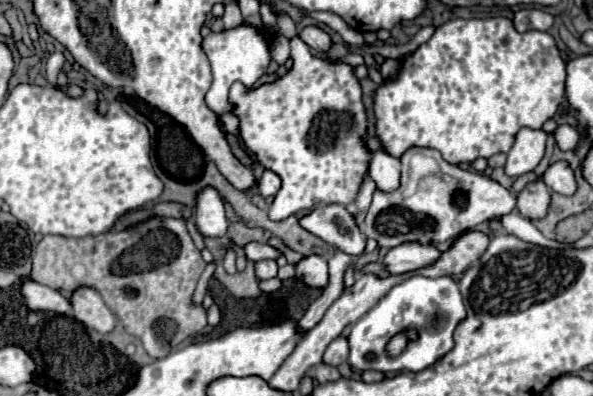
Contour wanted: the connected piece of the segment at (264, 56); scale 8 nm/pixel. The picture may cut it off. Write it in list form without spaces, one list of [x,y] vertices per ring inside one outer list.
[[[239,26],[233,30],[223,30],[219,34],[209,34],[203,38],[203,50],[211,62],[211,72],[213,72],[213,82],[211,88],[205,96],[207,106],[215,114],[223,114],[231,110],[231,104],[227,100],[229,86],[233,82],[243,82],[247,88],[251,88],[267,70],[271,54],[269,54],[269,36],[261,34],[259,30],[253,30],[249,26]]]

